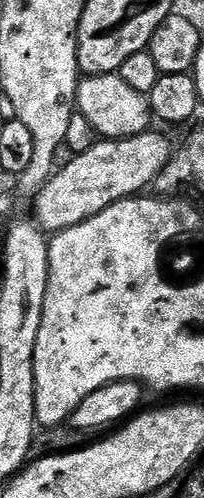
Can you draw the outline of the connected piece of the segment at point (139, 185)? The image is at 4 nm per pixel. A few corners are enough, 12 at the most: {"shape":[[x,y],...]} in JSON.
{"shape":[[149,130],[97,139],[34,197],[63,232],[143,193],[174,144]]}

